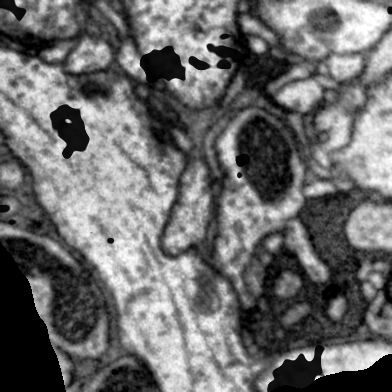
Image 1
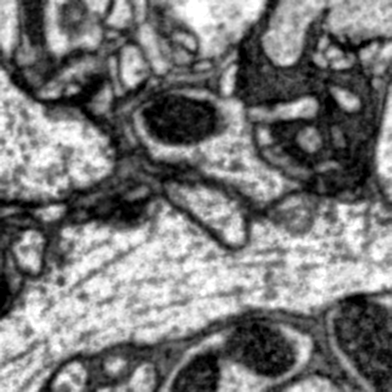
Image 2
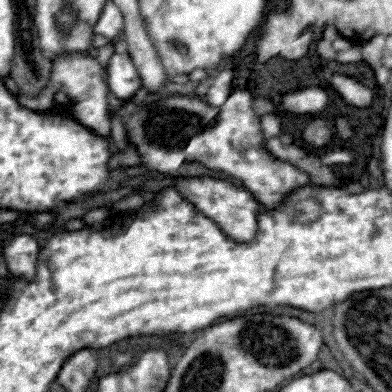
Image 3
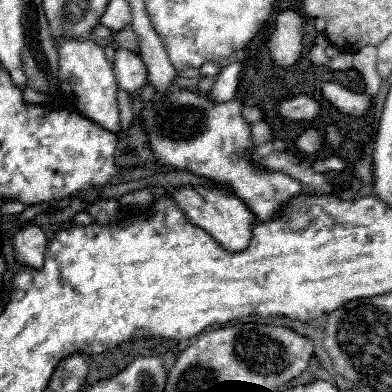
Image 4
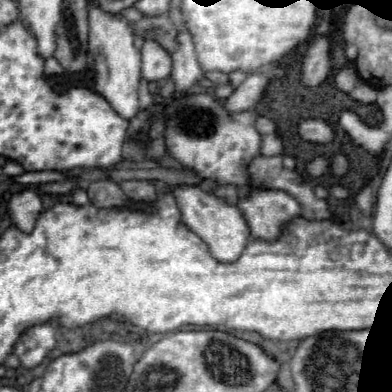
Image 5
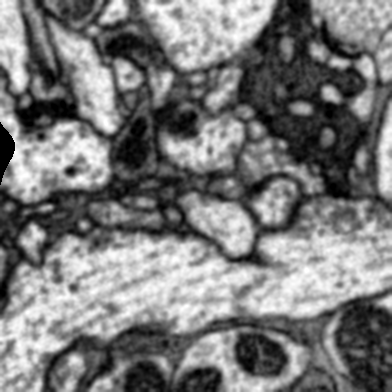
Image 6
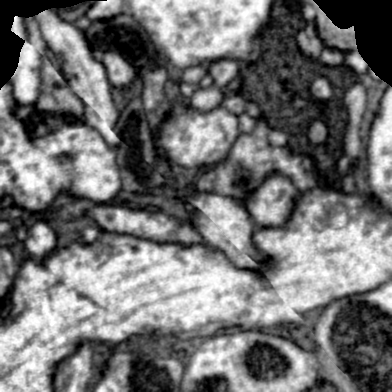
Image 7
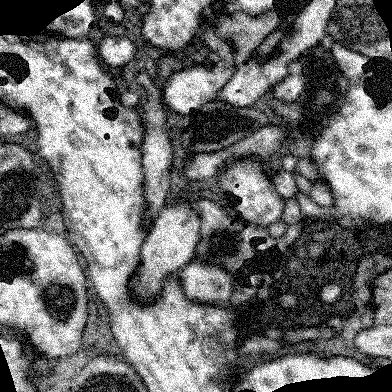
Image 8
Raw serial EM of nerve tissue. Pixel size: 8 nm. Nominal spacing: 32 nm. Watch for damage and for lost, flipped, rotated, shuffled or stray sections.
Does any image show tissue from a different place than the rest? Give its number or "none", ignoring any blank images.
none

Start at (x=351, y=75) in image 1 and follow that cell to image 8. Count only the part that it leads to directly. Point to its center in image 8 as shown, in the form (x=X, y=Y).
(x=355, y=66)

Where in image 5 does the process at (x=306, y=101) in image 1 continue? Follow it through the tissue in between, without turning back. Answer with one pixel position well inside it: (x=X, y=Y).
(x=157, y=65)

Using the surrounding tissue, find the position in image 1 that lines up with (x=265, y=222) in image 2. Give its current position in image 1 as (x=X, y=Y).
(x=194, y=270)

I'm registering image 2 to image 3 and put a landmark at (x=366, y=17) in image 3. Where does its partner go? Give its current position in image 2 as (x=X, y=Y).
(x=358, y=25)

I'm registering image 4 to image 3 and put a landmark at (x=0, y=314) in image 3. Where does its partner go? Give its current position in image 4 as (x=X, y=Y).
(x=8, y=306)

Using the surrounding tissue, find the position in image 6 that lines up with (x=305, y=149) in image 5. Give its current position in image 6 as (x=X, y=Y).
(x=293, y=128)

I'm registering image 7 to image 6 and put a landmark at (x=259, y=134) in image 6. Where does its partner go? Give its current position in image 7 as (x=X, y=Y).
(x=252, y=128)

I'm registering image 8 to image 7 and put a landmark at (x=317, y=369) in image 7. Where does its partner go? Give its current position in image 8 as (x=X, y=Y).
(x=69, y=353)

